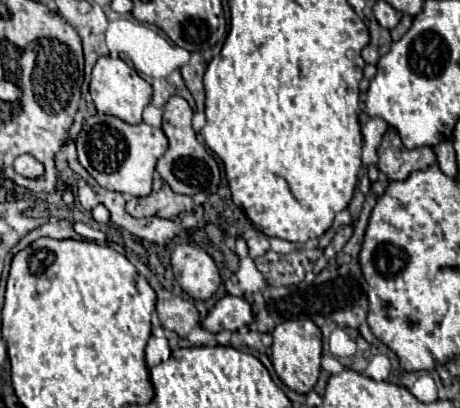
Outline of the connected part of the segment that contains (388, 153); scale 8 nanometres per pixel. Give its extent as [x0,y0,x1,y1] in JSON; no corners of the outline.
[376,127,436,181]

